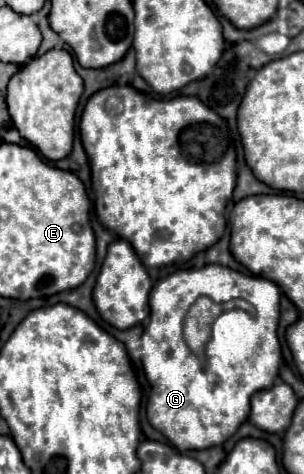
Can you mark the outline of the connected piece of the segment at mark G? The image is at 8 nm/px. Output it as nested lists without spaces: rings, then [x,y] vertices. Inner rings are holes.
[[[211,263],[201,269],[181,269],[160,279],[151,289],[149,303],[151,321],[141,335],[141,359],[137,355],[130,356],[134,367],[145,371],[145,377],[153,387],[147,401],[149,423],[179,451],[209,449],[225,443],[247,419],[251,395],[259,389],[269,389],[277,377],[281,361],[281,345],[279,339],[275,341],[275,311],[279,323],[279,287],[273,281]],[[201,295],[211,297],[215,303],[245,299],[255,305],[257,325],[261,325],[259,341],[239,343],[233,359],[205,361],[203,369],[199,369],[199,357],[195,357],[183,337],[183,319]]]

